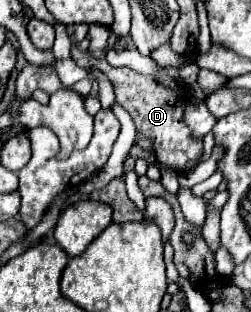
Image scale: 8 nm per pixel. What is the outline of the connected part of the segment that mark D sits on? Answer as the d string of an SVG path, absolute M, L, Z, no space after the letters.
M76 43L71 45L71 57L79 67L86 70L94 67L108 75L110 83L114 85L116 101L130 113L130 117L136 125L136 133L140 137L146 137L152 141L156 159L160 163L166 163L166 165L180 169L180 171L188 171L194 167L194 163L202 155L202 141L192 139L192 135L188 133L188 127L182 121L182 107L186 103L184 93L174 93L170 89L164 89L152 77L140 75L129 67L114 68L105 58L96 59L93 54L80 50Z

